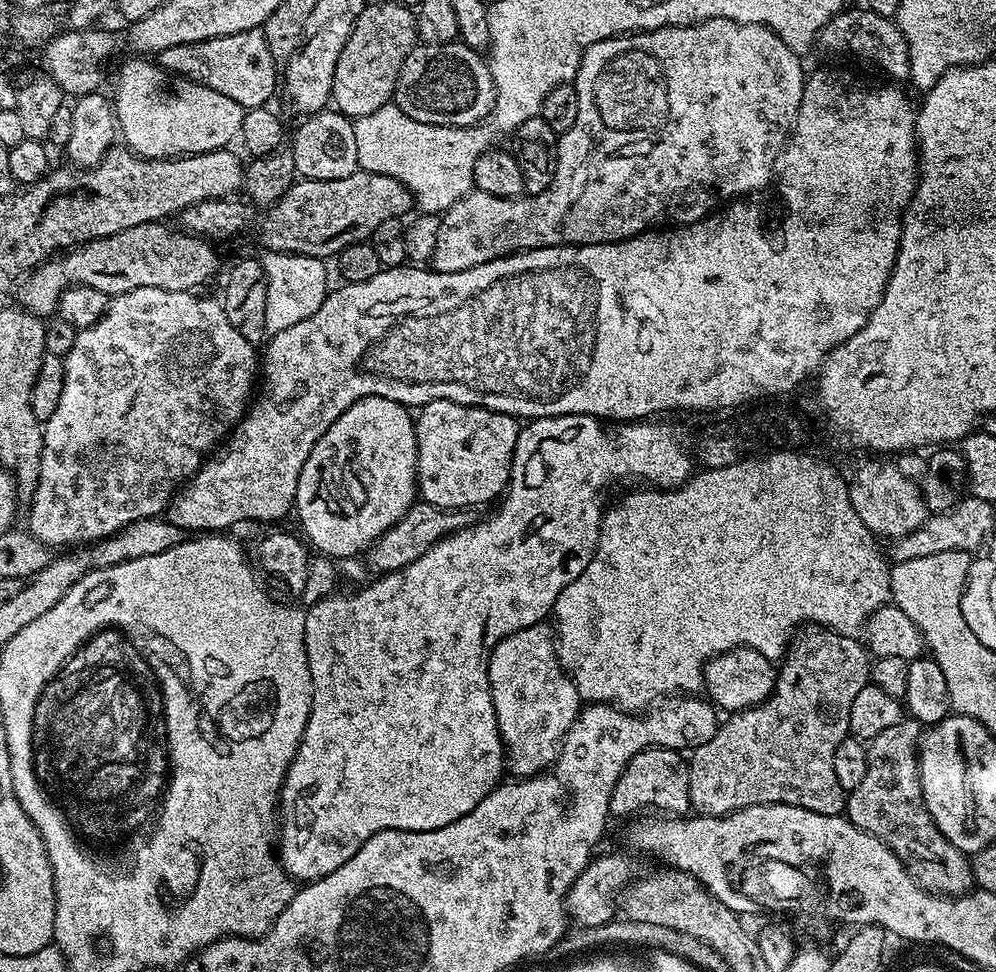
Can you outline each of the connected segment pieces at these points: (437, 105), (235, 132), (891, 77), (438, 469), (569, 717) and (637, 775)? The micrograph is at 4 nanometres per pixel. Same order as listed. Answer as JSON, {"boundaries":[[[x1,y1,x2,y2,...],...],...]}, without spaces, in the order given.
{"boundaries":[[[417,43,406,54,394,93,394,107,414,122,426,122,451,128,468,128,487,121,496,101,496,87,487,59,470,46]],[[132,58,120,68,116,76,116,96,114,95,114,111,119,135,124,136,123,143,138,156,148,160,167,160,175,156,196,156,200,152,217,152,219,148,228,148,231,140,239,137,242,130,242,118,245,108,234,98,226,98,226,94,218,94,218,90,210,90,210,86,202,86,185,76,175,77,165,72,159,63,148,58]],[[848,6,836,16,832,16,820,32,818,44,836,56,853,56,856,60,865,60,866,63,873,64,878,71,888,75,885,77,889,81,908,80,908,47,897,21,891,16,874,14,867,6]],[[431,400,419,412,414,420,416,487,423,503,439,508,472,510,475,504,488,504,505,495,522,427,517,417,449,400]],[[545,622,526,626,526,630,518,630,499,640,488,659,488,681,500,739,504,742,507,771,513,772,513,777,527,778,539,776,541,772,551,769,560,753,560,745,564,743,566,734,582,707,576,684,560,665,558,641,553,625]],[[647,748,634,754,634,758,630,758,626,770,622,770,614,786,614,794,608,807,609,813,613,817,628,816,627,818,635,817,645,810,656,814,687,813,690,808,688,760,680,756,683,755,674,748]]]}

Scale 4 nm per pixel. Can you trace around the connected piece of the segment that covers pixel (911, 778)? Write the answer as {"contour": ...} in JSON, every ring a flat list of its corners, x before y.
{"contour":[[911,718,889,726,867,741,868,761,862,783,846,796,846,815,854,826,874,834,906,866,921,888,937,896,963,896,974,888,972,861,938,830,924,805,918,749,921,725]]}

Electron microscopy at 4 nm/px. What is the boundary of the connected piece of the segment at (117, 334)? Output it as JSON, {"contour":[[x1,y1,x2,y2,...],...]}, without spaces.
{"contour":[[142,286,138,290,130,290,121,296,111,297,103,318,94,327,77,331,74,346,70,354,64,357,62,399,58,401,54,414,50,414,50,418,42,424,44,430,42,466,36,493,30,505,32,513,29,514,26,524,27,531,47,548,64,550,69,546,87,546,112,536,130,522,160,516,167,509,177,489,195,476,209,453,239,425,245,412,249,411,250,401,254,396,254,385,258,380,257,349,250,342,246,342,246,338,242,338,242,334,238,334,234,326,230,326,230,318,226,318,226,310,219,299,207,300,204,296,196,295,200,294,195,291,179,292]]}

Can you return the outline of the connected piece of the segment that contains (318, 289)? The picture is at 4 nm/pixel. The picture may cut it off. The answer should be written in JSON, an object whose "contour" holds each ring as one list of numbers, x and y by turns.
{"contour":[[269,252,262,256,268,290,266,292,266,330,268,336,278,334,297,322,306,322,328,297,330,283,325,261,318,256,299,256,293,252]]}

